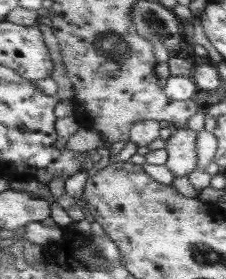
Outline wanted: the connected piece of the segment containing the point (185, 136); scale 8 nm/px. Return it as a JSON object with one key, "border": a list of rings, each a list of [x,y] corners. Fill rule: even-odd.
{"border":[[[189,127],[176,129],[174,134],[167,140],[167,149],[171,154],[168,168],[176,176],[188,176],[197,170],[200,164],[198,152],[199,132]]]}

